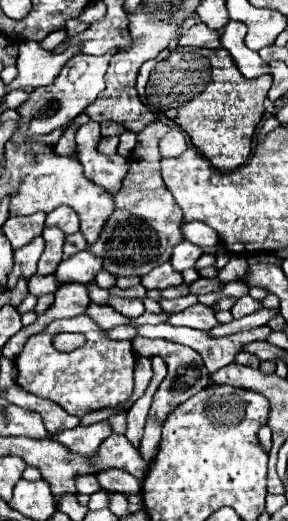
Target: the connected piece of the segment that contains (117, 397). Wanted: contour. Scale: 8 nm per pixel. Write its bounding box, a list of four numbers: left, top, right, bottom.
[16,315,136,417]

